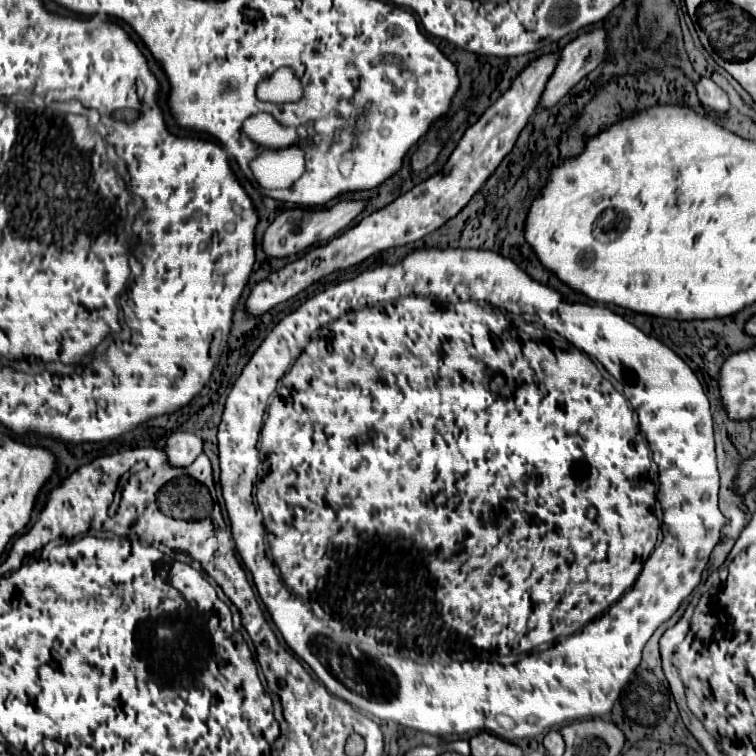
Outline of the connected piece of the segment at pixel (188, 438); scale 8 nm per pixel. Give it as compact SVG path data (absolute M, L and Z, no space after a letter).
M174 432L168 436L166 454L176 462L176 466L188 466L202 452L202 438L192 432Z

